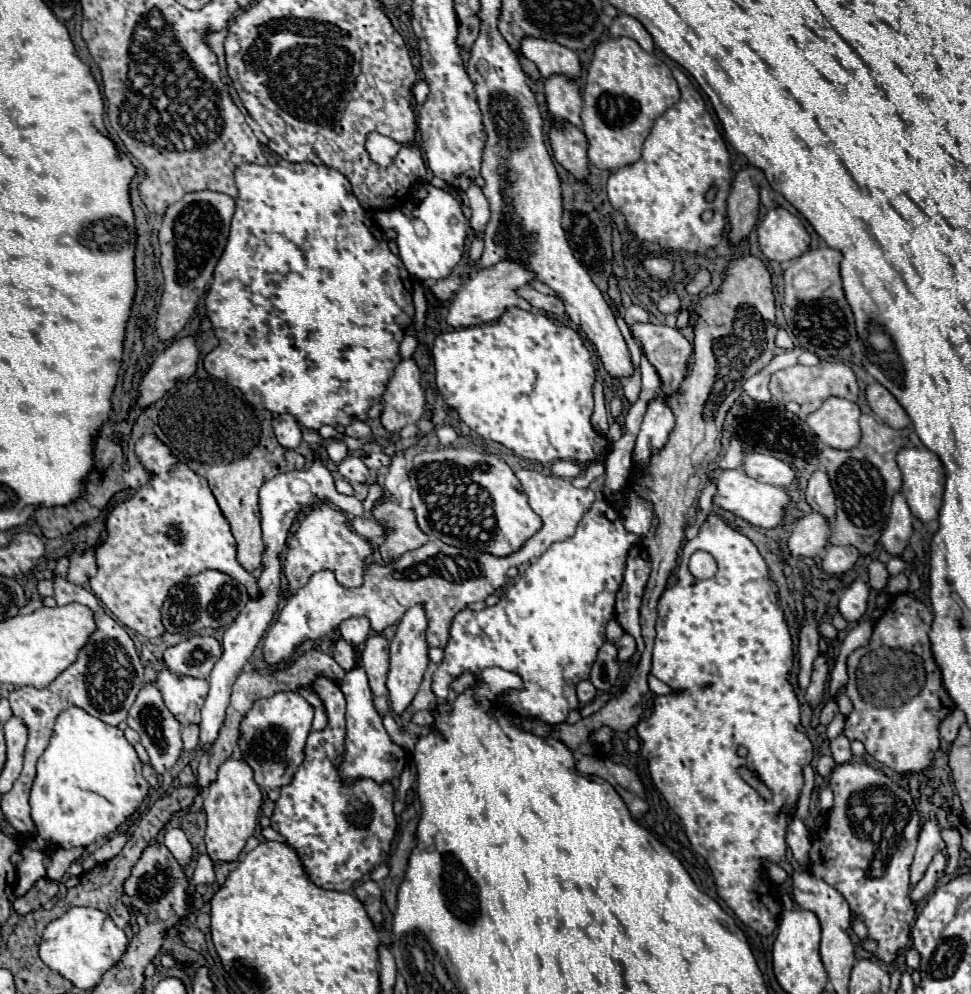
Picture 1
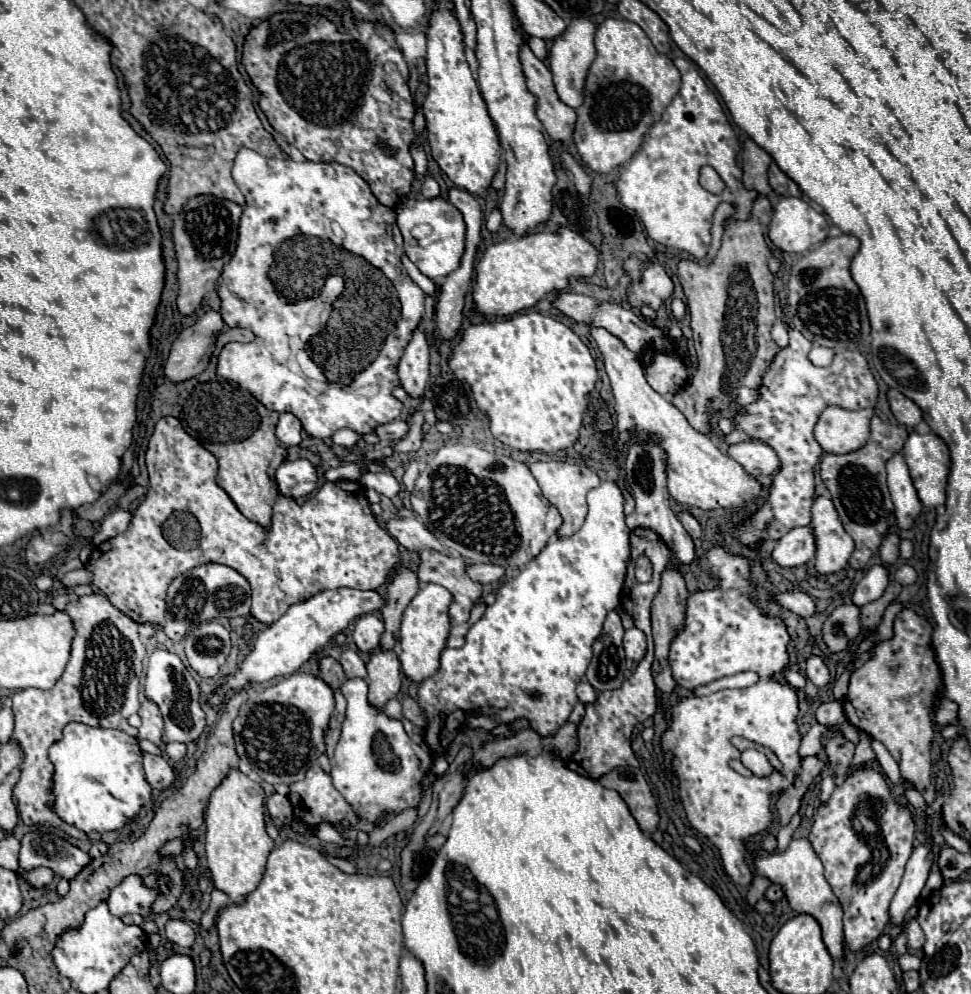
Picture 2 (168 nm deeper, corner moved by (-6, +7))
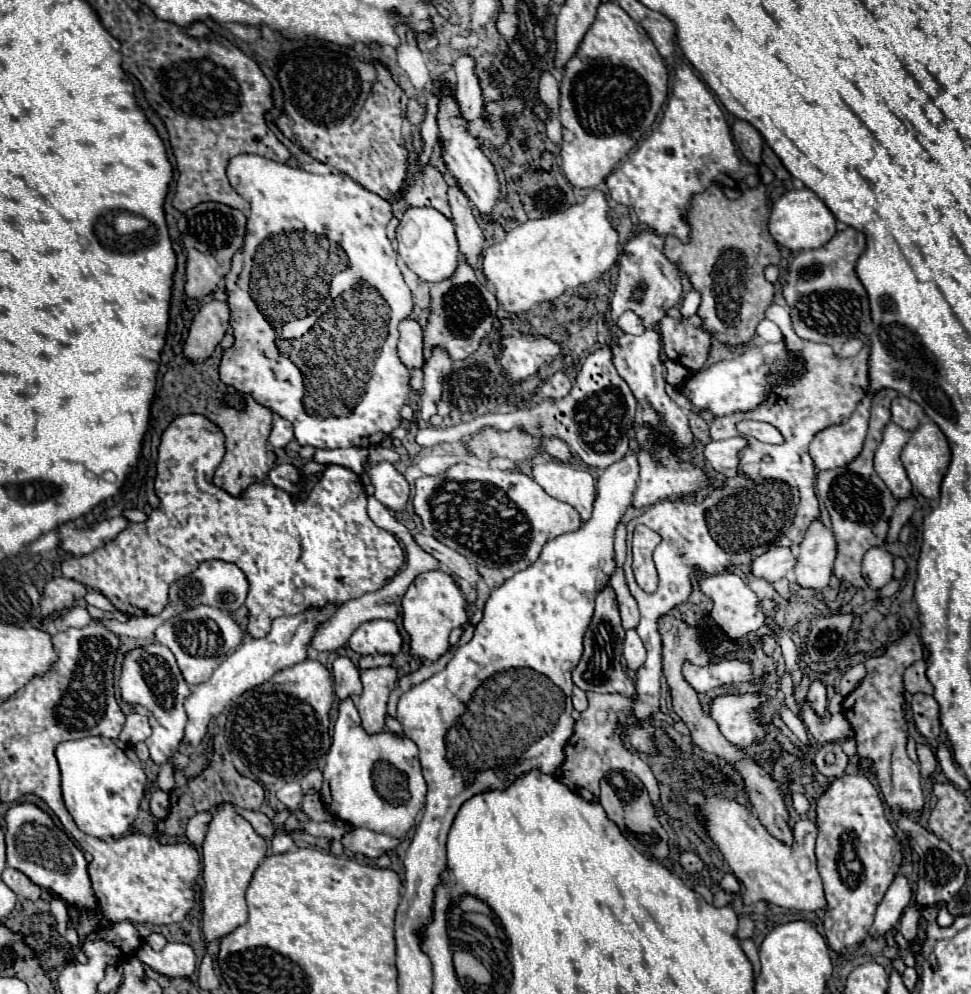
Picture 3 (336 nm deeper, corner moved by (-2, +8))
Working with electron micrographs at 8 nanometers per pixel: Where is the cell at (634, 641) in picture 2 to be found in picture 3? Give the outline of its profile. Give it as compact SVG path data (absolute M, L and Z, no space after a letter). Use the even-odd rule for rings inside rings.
M626 630L626 640L624 640L624 658L630 670L638 670L644 660L646 660L646 648L642 644L642 640L638 638L636 630Z

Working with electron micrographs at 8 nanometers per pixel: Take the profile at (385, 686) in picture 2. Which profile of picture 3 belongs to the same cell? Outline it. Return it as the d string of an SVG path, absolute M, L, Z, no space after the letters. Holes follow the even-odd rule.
M380 666L362 670L364 690L358 698L358 712L366 732L382 732L386 702L398 680L394 666Z

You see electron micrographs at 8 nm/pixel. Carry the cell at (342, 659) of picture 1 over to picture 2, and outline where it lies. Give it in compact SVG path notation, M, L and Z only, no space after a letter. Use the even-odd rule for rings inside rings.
M346 649L340 657L340 665L346 673L348 679L354 679L354 677L360 677L360 679L366 679L366 665L362 661L362 657L358 655L358 651L352 651L352 649Z

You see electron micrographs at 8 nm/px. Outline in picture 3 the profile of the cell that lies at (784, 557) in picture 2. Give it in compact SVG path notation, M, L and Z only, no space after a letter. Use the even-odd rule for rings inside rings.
M776 546L752 562L752 574L768 582L776 582L794 570L794 562L796 556L788 546Z

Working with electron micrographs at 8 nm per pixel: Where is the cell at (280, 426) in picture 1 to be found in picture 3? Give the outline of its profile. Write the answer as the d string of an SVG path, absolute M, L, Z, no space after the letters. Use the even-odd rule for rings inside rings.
M274 414L274 424L272 424L272 432L270 432L270 438L268 442L274 446L274 448L284 448L288 442L294 440L294 430L292 430L292 422Z

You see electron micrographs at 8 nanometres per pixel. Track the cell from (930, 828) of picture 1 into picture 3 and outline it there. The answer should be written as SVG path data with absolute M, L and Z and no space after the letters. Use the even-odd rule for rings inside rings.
M898 874L892 882L892 886L888 888L886 896L882 898L882 902L878 904L876 908L876 916L874 916L874 924L870 928L870 936L872 938L878 938L878 936L884 936L888 930L892 930L904 908L908 906L912 898L912 886L910 886L910 880L904 876L904 874Z

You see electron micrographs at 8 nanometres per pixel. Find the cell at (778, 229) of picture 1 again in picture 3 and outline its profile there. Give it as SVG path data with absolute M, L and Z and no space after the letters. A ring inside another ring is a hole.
M808 188L788 190L772 206L770 234L778 244L782 244L790 250L820 248L836 234L836 218L828 210L828 206L812 190L808 190Z

